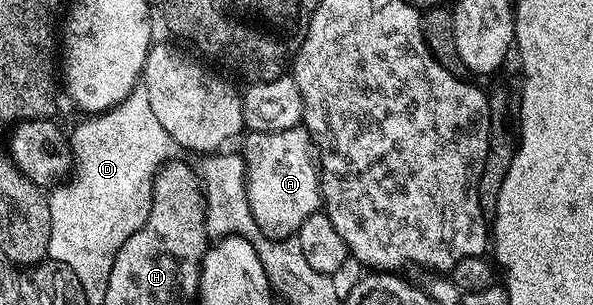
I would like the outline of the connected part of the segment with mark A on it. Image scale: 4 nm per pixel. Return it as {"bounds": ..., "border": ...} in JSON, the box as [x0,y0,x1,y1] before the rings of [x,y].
{"bounds":[241,125,321,240],"border":[[[297,125],[272,134],[251,132],[246,136],[241,157],[247,167],[247,199],[253,220],[257,220],[261,232],[268,238],[286,240],[298,235],[303,221],[321,206],[321,178],[318,173],[315,175],[310,134],[302,125]]]}

